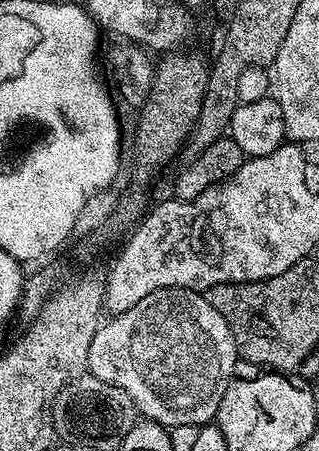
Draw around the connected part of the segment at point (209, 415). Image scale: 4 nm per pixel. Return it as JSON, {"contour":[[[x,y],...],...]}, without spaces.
{"contour":[[[160,288],[156,292],[144,296],[144,300],[140,300],[140,304],[132,304],[132,308],[128,308],[128,312],[107,317],[99,325],[96,336],[92,336],[92,348],[88,348],[89,373],[108,384],[116,384],[116,388],[124,388],[124,392],[128,392],[128,396],[132,396],[138,413],[143,419],[158,422],[167,428],[178,425],[194,425],[201,428],[213,423],[218,416],[220,400],[224,396],[231,378],[235,377],[234,365],[239,365],[239,362],[238,349],[232,340],[232,332],[228,328],[224,316],[220,316],[220,312],[216,312],[216,308],[212,308],[205,293],[188,288]]]}

